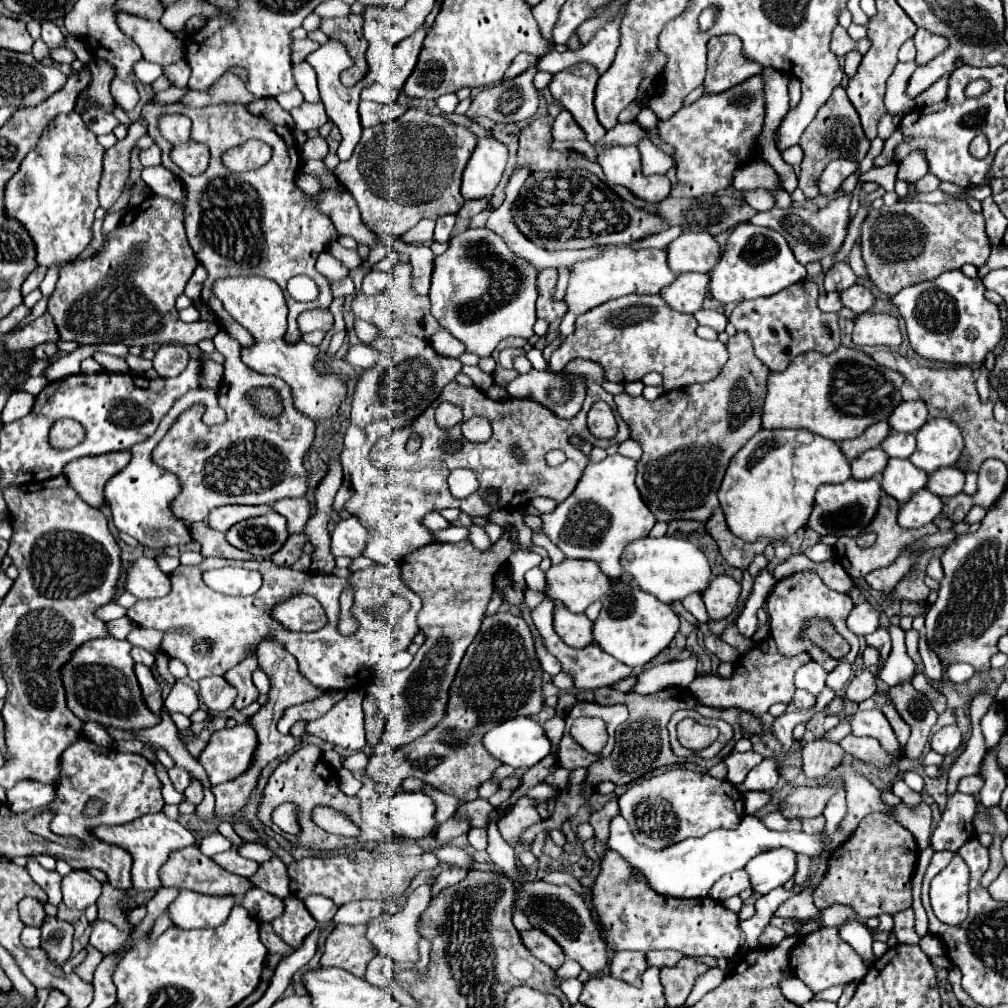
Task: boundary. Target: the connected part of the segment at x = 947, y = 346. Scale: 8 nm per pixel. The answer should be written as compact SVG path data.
M951 270L935 280L907 286L895 294L891 302L905 320L909 342L917 354L945 364L961 362L967 366L983 362L985 354L995 348L1003 336L997 304L987 302L983 292L985 286L979 278L967 278L961 270Z

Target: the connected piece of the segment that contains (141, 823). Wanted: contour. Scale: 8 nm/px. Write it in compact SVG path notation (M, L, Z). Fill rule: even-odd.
M163 812L149 814L145 818L139 818L131 824L123 824L123 826L95 826L93 836L101 838L101 842L111 842L115 846L121 846L133 854L133 880L131 880L133 886L131 888L135 892L159 890L161 882L159 882L157 872L163 866L163 862L167 860L167 856L173 850L195 844L195 836L189 830L185 830L177 820L169 820Z

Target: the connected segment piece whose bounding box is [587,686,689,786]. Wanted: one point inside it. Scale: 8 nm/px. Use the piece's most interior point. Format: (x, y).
(642, 744)

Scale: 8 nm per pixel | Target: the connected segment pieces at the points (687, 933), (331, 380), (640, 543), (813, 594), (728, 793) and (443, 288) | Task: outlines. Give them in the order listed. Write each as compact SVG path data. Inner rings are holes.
M607 848L601 860L601 874L593 886L593 908L603 940L609 950L677 950L685 956L733 958L739 950L739 918L713 898L677 900L651 890L643 878L633 878L637 870L625 858Z
M263 276L225 278L213 284L213 292L223 302L225 310L255 338L253 346L241 348L241 360L249 368L261 374L275 374L283 378L293 390L295 406L311 420L323 420L333 416L341 400L345 398L345 384L339 380L339 376L317 370L319 348L307 342L287 344L283 340L286 333L288 307L283 290L277 286L277 282Z
M661 536L661 538L639 538L625 548L621 556L623 572L629 574L641 590L657 596L661 602L677 602L683 600L691 592L703 592L711 580L711 568L705 554L693 546L689 540Z
M801 572L801 574L795 574L795 576L789 576L789 578L783 578L777 582L777 586L773 588L773 592L769 594L767 598L767 612L769 612L769 628L771 628L771 634L777 642L777 648L781 654L785 656L795 656L800 652L809 652L813 660L817 660L827 672L831 672L839 660L831 658L825 650L821 650L819 646L815 646L813 642L805 638L799 638L799 634L807 628L807 620L811 618L819 618L819 620L827 620L835 626L835 630L849 642L851 646L851 652L849 652L842 660L853 664L859 654L859 638L845 626L845 618L849 614L849 610L853 608L853 602L847 594L841 594L841 592L835 592L831 588L827 588L821 578L817 574L811 574L811 572Z
M667 768L655 776L633 782L627 792L621 794L619 808L635 840L653 850L685 838L701 838L717 828L737 828L745 816L743 794L733 784L687 768Z
M467 228L465 232L461 232L461 234L455 234L455 236L451 236L449 238L449 248L447 248L447 252L445 254L441 254L441 256L435 256L435 260L433 260L433 274L431 274L431 290L429 290L429 296L431 296L431 314L437 318L437 322L445 328L445 330L449 330L455 338L459 338L465 346L467 346L467 352L473 352L473 354L477 354L477 356L481 356L481 358L487 358L487 356L491 356L491 352L497 348L497 344L501 342L501 340L505 340L505 338L509 338L509 336L519 336L519 338L531 338L533 336L533 324L535 324L535 302L537 302L537 286L535 286L535 282L537 282L537 268L527 260L527 258L523 258L523 256L517 256L507 244L505 244L505 240L499 236L499 234L495 234L493 230L489 230L489 228Z

